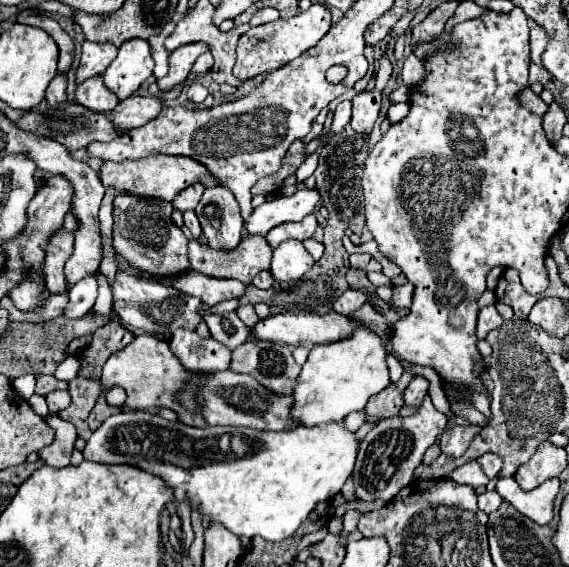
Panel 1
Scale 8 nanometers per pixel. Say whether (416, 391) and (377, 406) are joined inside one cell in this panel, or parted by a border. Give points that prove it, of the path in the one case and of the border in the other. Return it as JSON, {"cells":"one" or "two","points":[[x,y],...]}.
{"cells":"two","points":[[405,405],[404,392],[406,391],[408,384],[411,382],[411,379],[415,375]]}

